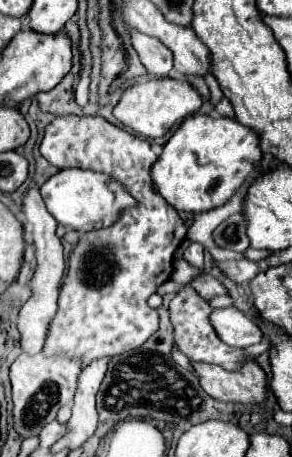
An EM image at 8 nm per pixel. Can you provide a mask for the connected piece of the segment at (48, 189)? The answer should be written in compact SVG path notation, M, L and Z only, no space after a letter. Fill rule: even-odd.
M81 168L59 170L57 174L53 174L41 186L41 196L47 204L49 214L65 228L73 228L77 232L89 232L89 230L111 226L125 206L135 204L135 200L121 188L119 182L111 180L105 174L93 170L81 170Z

